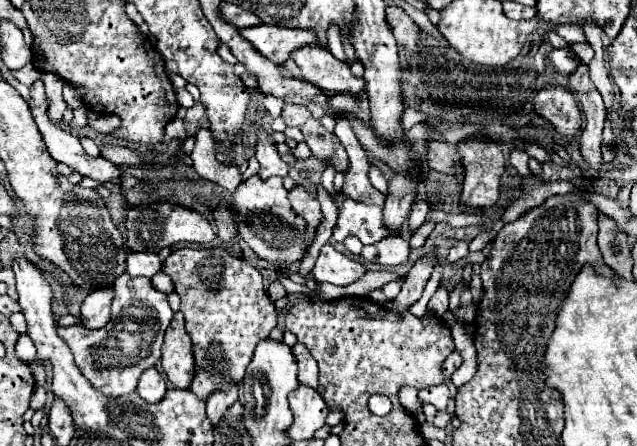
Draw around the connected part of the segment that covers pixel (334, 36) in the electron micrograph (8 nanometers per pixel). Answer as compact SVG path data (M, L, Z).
M330 23L328 27L328 51L338 57L338 59L346 59L344 55L344 47L342 47L342 39L340 39L340 27L336 23Z

